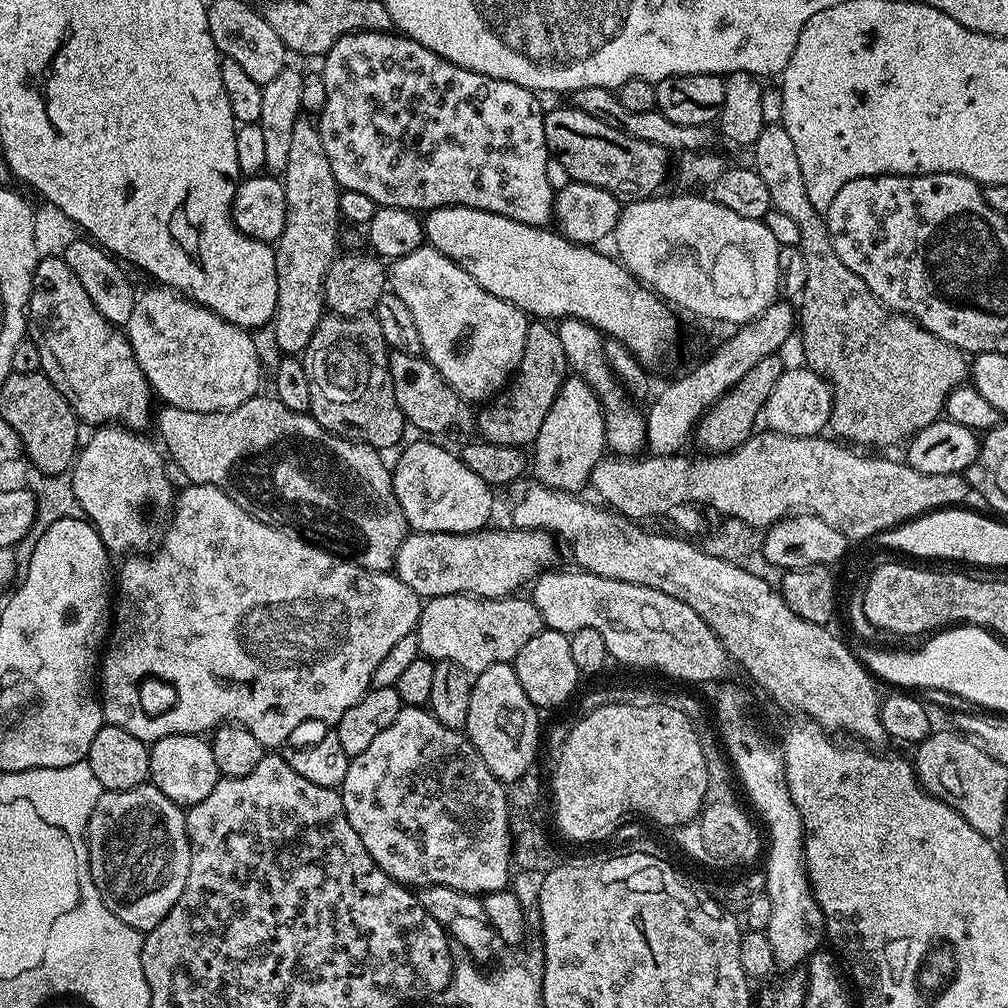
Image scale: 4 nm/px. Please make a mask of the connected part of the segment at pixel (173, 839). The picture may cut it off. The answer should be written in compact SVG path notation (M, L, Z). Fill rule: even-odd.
M151 782L140 784L134 790L122 790L121 792L101 791L98 802L90 814L86 839L88 841L88 865L90 866L94 886L102 898L102 902L106 902L106 906L110 911L118 918L122 918L122 922L126 922L126 926L134 926L141 934L146 934L151 928L158 926L158 922L162 922L162 918L166 918L166 914L170 914L174 902L178 902L178 898L182 898L182 890L186 886L186 878L190 874L188 827L184 825L184 817L185 813L182 811L181 805L176 804L170 798L166 798L166 794L162 794L162 790L158 790Z

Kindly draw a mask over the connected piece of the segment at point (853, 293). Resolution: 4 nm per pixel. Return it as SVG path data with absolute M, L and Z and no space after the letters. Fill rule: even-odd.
M765 123L762 134L758 134L758 138L750 145L752 152L751 167L756 169L758 178L762 178L762 183L766 185L766 190L770 193L770 202L775 211L787 214L793 222L798 225L798 238L800 253L806 258L806 286L798 297L798 340L804 343L804 360L803 363L812 371L817 372L832 387L832 413L828 419L828 428L833 437L839 438L844 442L856 444L873 444L876 448L884 448L887 444L900 444L912 439L918 430L922 430L926 426L930 426L936 420L941 419L944 411L944 403L946 398L952 391L965 383L970 376L970 360L961 348L955 348L950 342L946 342L942 338L938 338L934 334L930 334L930 330L926 330L921 324L913 320L910 316L904 316L901 312L896 312L893 308L887 308L880 299L872 293L866 286L866 282L862 282L862 278L858 278L858 274L854 274L854 270L850 270L847 266L842 266L842 262L838 258L838 253L834 251L834 246L830 242L830 230L825 213L814 210L814 206L810 206L810 198L806 198L806 182L802 182L802 169L798 162L798 153L794 151L794 141L790 139L790 134L786 134L783 123Z

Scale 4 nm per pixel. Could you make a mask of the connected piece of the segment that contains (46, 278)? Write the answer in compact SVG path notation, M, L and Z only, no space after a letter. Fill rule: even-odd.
M59 255L48 256L45 260L43 257L36 261L36 268L32 272L32 292L28 296L26 332L32 341L36 343L42 354L42 371L44 375L50 378L50 382L54 382L54 386L64 395L66 402L70 402L77 421L83 422L85 425L87 425L86 423L92 424L91 426L112 426L117 424L133 430L144 430L147 424L149 427L153 423L154 407L152 408L152 400L154 401L154 393L152 387L148 385L147 378L144 377L142 370L136 364L127 335L117 325L106 322L106 318L102 318L102 314L98 314L98 310L94 310L94 302L90 302L86 290L82 290L82 282L78 282L78 278L74 278L74 270L70 270L70 266L66 266L66 262Z

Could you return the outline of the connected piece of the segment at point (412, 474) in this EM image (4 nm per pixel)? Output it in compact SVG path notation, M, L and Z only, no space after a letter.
M428 438L416 439L420 440L405 443L399 449L400 457L390 468L394 494L408 520L409 529L417 532L481 531L492 516L493 489L460 461L455 451L431 444Z

